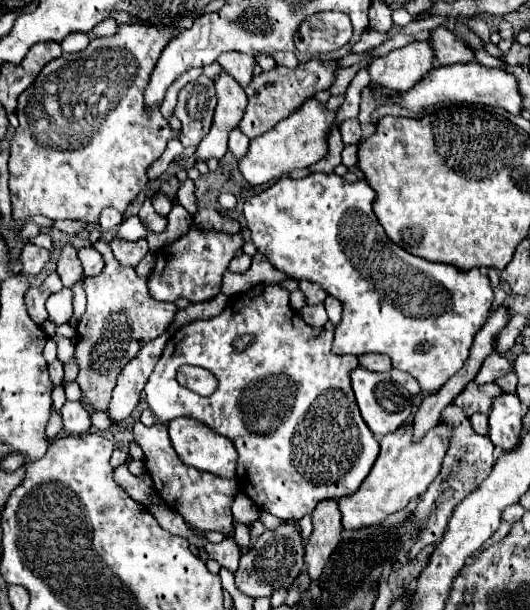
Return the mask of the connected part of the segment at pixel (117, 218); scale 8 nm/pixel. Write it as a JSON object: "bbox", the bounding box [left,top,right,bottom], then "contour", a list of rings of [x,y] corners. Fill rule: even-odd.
{"bbox":[98,208,122,230],"contour":[[[106,208],[106,212],[102,212],[102,216],[98,218],[98,224],[102,230],[114,230],[122,224],[122,214],[114,208]]]}

